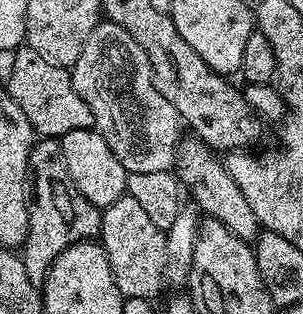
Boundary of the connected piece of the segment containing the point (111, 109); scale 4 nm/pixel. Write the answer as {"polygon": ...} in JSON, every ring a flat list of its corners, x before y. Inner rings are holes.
{"polygon":[[102,20,96,28,92,28,92,36,88,36,88,40,84,40,84,48,80,48,80,60,76,60,70,70,70,79,80,100,92,108,93,129,102,134,104,140,108,140,108,148,116,152,116,160,124,164,127,174,164,172,173,167,178,143,184,137,183,120,178,115,178,109,168,104,164,96,160,96,152,76,152,64,148,64,144,48,140,48,140,44,136,44,136,40,132,40,132,36,128,36,120,24]]}

